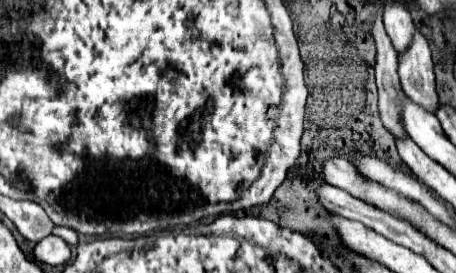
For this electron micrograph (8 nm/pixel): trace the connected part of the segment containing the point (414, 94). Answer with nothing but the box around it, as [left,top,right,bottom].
[398,29,438,111]

